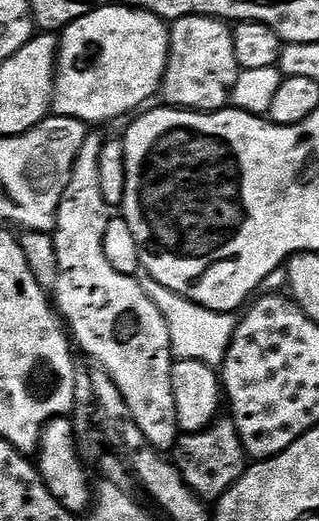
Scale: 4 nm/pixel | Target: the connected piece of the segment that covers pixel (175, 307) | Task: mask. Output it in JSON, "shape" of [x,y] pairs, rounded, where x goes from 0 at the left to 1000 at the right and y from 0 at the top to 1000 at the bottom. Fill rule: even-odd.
{"shape":[[[455,528],[439,534],[448,559],[461,559],[461,574],[498,589],[511,612],[536,643],[536,666],[545,687],[571,693],[621,693],[671,704],[690,704],[705,695],[724,651],[743,633],[746,610],[724,601],[677,601],[633,585],[614,585],[574,566],[511,551],[511,543],[483,532]]]}

